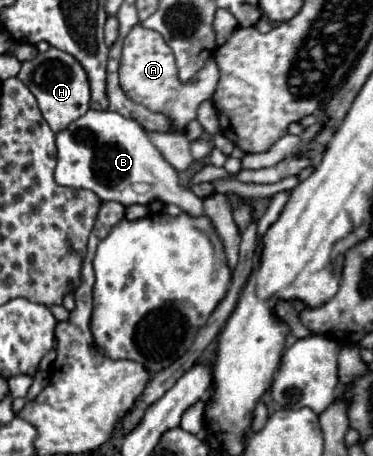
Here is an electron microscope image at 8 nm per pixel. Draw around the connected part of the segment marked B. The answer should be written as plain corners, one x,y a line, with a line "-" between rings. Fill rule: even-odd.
87,110
79,120
57,132
57,170
55,180
61,186
85,188
103,202
119,202
123,206
149,204
161,200
177,204
189,216
205,216
203,200
189,188
179,186
175,168
153,146
147,132
131,118
111,110

